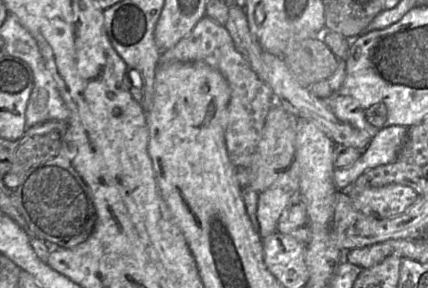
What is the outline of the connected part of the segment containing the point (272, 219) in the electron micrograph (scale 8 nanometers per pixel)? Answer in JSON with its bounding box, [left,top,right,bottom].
[256,188,296,238]

